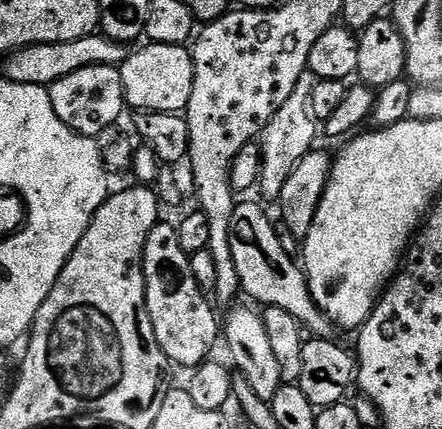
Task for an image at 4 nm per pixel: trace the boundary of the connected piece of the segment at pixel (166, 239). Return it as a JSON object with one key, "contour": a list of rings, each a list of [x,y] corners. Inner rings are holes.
{"contour":[[[159,222],[147,238],[147,246],[141,259],[145,275],[145,301],[155,338],[169,360],[170,365],[192,370],[210,359],[213,347],[219,344],[218,309],[207,297],[206,289],[195,282],[191,274],[189,255],[179,246],[179,234],[171,223]]]}

